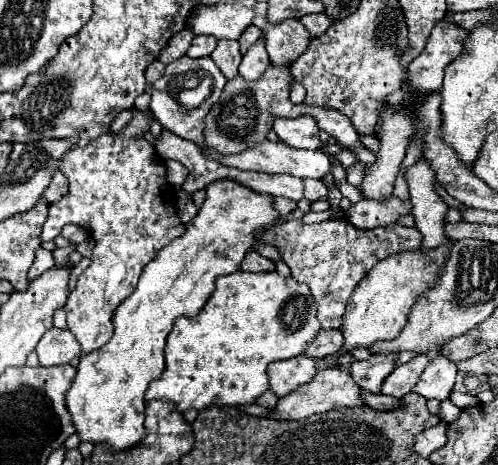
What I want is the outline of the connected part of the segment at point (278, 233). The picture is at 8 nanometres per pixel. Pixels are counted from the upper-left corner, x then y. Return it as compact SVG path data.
M333 218L319 224L305 224L303 220L287 220L265 230L261 240L279 248L283 262L291 268L291 276L297 282L305 282L317 304L317 318L321 328L339 328L343 308L355 290L355 284L367 274L371 264L377 264L385 256L405 250L417 250L422 235L417 228L405 228L401 224L381 226L373 230L353 228L345 218Z

